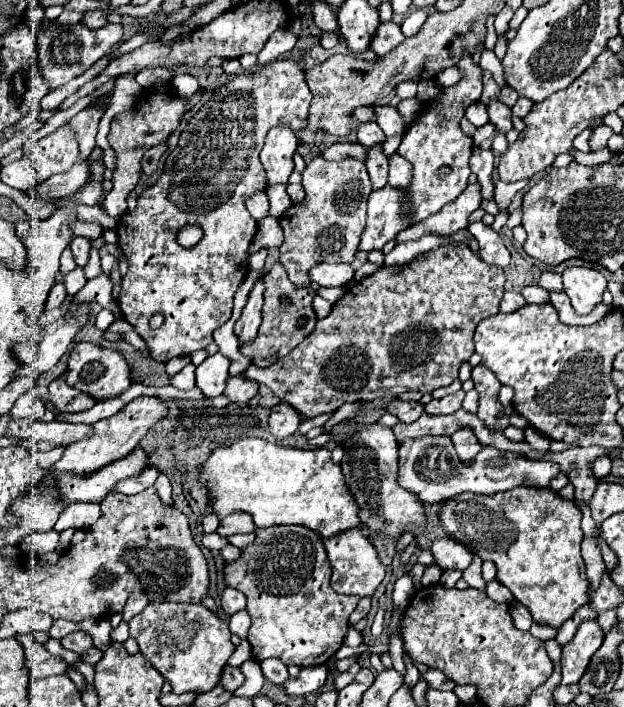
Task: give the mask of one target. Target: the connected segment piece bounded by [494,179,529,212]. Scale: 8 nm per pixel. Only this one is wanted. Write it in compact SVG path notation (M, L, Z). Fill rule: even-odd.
M529 179L521 180L515 183L505 183L503 181L494 181L494 200L499 208L499 212L507 210L514 195L525 188Z

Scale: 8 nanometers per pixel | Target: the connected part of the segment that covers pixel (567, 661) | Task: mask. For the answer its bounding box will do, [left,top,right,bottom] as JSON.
[562,619,604,683]

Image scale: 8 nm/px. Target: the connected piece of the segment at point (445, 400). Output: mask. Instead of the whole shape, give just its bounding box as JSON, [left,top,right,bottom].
[424,391,464,415]

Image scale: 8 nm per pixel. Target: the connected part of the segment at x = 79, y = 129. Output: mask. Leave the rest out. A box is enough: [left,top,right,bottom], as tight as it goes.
[68,103,106,159]

